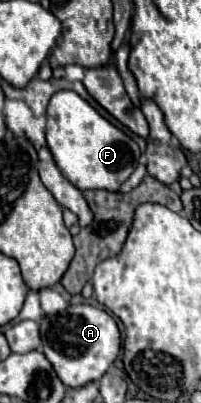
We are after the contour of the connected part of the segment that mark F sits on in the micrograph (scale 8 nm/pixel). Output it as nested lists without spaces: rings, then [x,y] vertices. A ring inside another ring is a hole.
[[[71,90],[57,92],[47,106],[47,146],[55,156],[55,164],[63,168],[63,176],[79,190],[101,188],[117,192],[135,170],[135,160],[141,156],[139,146],[131,136],[115,128],[89,102]]]

